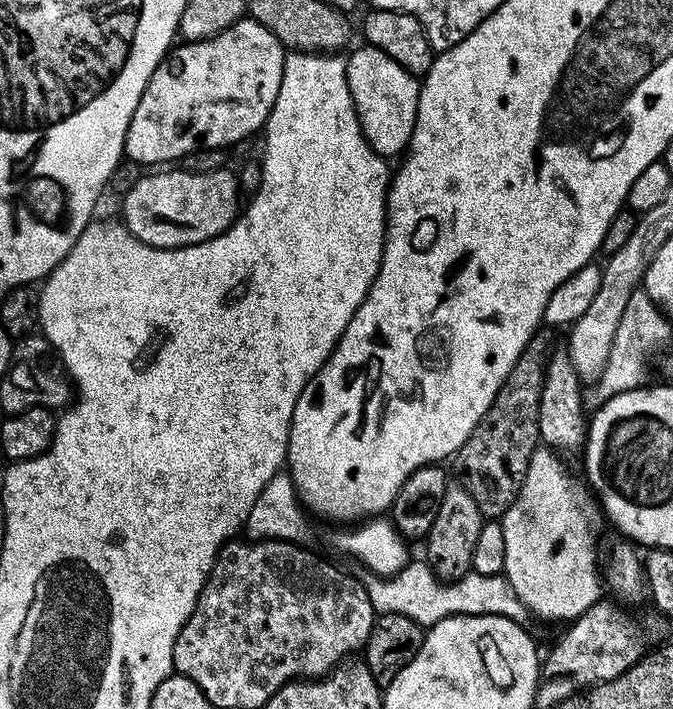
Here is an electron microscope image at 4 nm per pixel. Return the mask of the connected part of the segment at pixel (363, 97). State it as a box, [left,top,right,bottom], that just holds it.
[345,44,421,158]

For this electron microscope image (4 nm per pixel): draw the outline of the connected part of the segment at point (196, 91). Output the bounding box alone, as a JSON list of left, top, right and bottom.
[124,18,286,166]

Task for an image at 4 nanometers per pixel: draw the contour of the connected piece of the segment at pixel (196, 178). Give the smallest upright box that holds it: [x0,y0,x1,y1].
[124,167,242,248]

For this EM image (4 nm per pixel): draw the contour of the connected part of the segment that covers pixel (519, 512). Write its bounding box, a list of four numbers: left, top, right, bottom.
[363,446,602,626]

